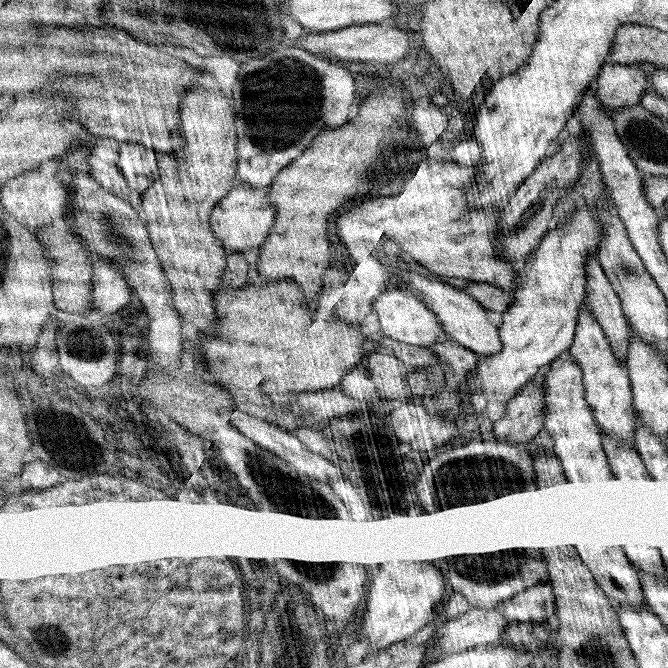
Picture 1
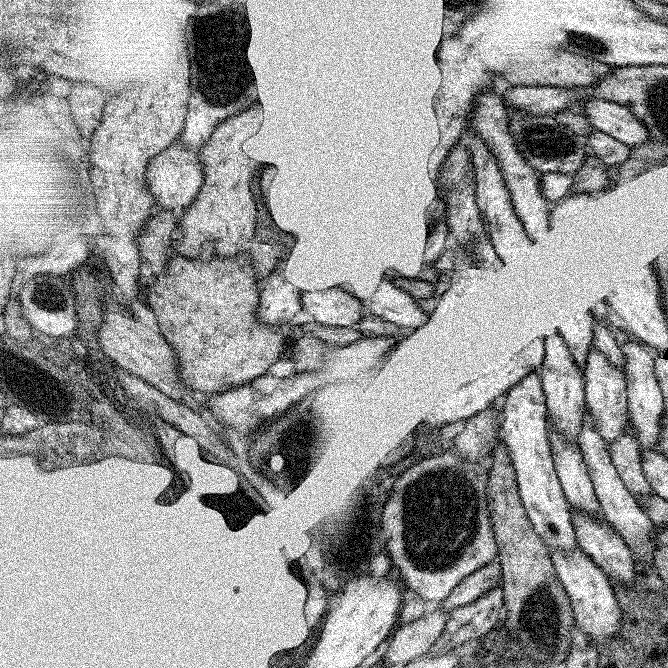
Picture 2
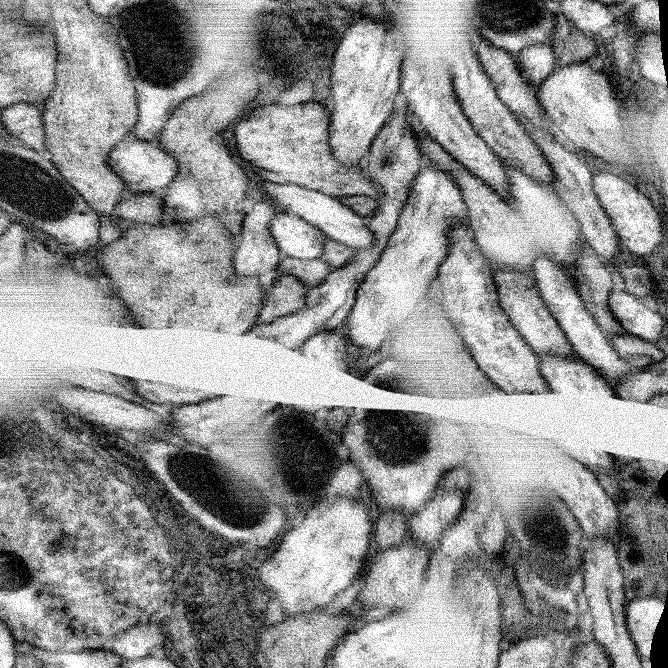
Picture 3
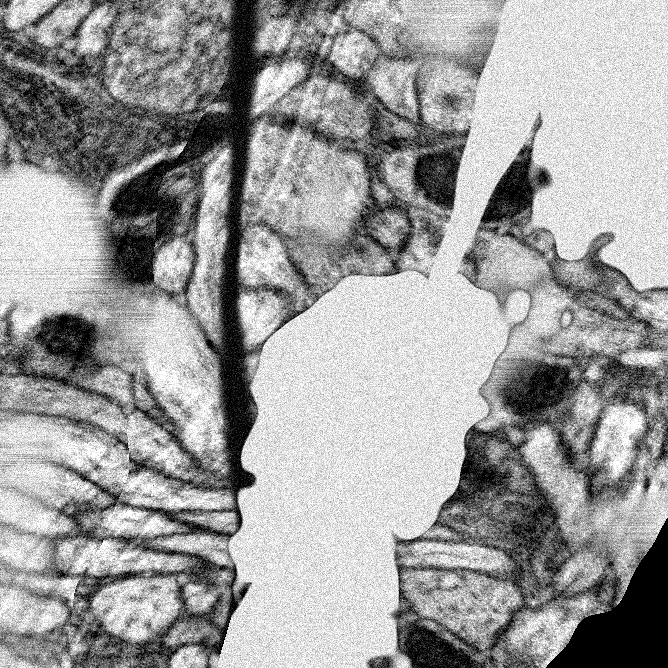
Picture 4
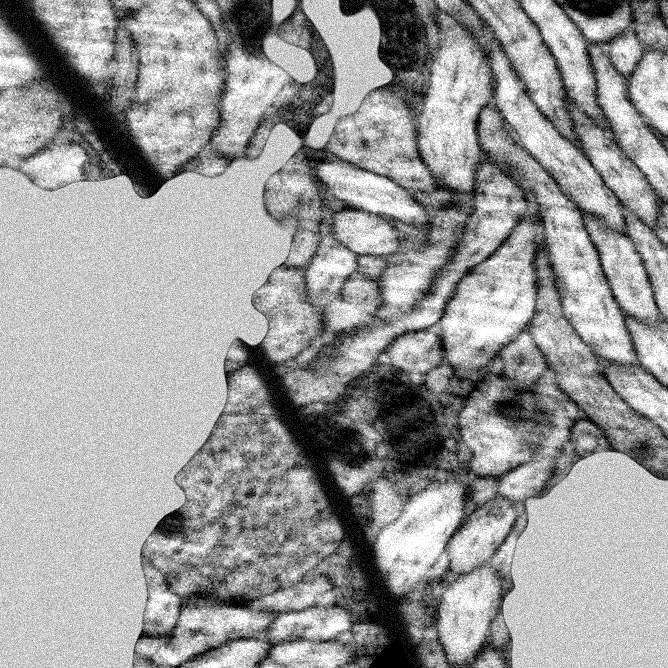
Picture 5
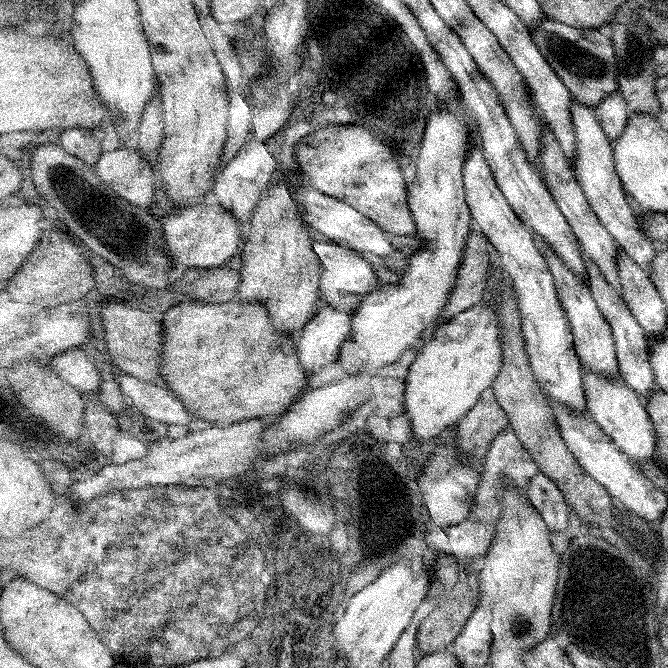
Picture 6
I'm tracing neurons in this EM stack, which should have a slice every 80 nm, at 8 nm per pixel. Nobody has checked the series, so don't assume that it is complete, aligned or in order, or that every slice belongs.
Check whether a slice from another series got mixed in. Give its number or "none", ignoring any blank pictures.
none

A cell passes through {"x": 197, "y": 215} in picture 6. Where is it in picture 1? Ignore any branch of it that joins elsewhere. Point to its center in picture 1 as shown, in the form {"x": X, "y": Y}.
{"x": 243, "y": 220}

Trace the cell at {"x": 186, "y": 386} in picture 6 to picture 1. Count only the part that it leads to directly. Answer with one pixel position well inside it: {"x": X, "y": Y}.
{"x": 264, "y": 355}

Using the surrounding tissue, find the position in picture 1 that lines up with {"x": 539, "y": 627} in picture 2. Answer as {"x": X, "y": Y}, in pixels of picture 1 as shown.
{"x": 599, "y": 664}

